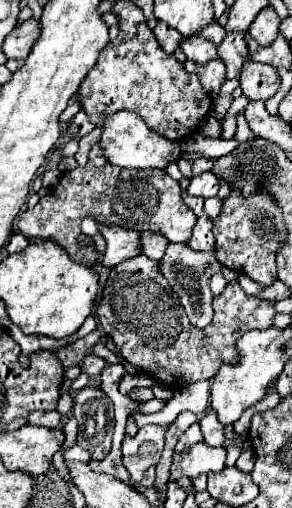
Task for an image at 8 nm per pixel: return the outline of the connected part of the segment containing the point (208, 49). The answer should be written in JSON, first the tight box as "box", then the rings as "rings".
{"box":[181,36,215,64],"rings":[[[191,36],[191,38],[183,38],[181,48],[187,56],[187,60],[193,60],[197,64],[207,64],[209,60],[215,58],[215,44],[203,36]]]}

